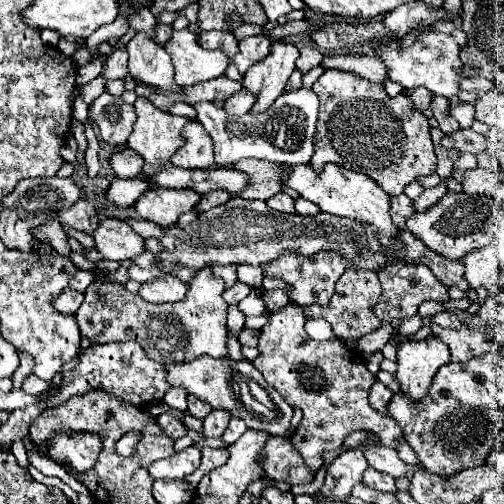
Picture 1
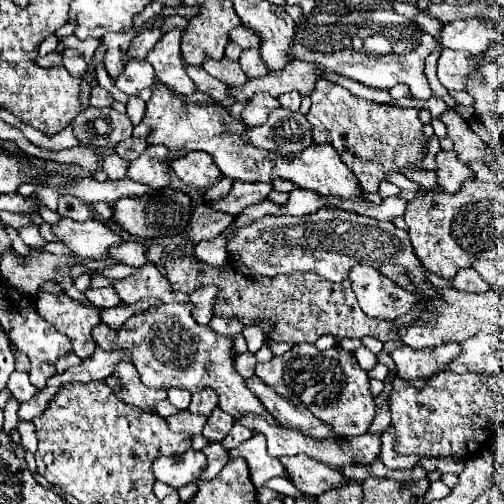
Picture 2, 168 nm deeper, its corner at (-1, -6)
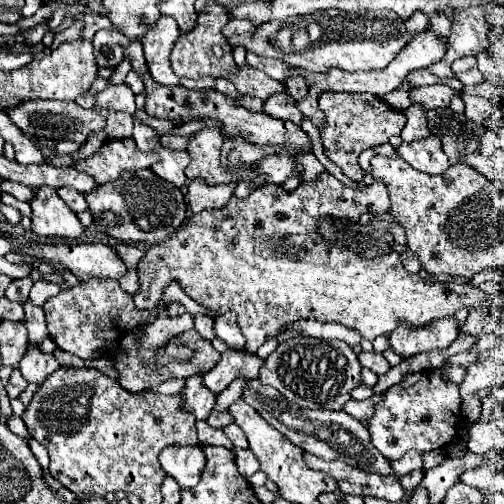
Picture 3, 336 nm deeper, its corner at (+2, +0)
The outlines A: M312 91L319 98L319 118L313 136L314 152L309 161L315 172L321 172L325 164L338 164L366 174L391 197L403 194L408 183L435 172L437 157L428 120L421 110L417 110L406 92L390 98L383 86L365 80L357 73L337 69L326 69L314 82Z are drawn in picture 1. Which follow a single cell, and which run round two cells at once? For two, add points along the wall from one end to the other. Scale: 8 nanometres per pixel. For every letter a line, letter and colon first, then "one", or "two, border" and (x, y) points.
A: one

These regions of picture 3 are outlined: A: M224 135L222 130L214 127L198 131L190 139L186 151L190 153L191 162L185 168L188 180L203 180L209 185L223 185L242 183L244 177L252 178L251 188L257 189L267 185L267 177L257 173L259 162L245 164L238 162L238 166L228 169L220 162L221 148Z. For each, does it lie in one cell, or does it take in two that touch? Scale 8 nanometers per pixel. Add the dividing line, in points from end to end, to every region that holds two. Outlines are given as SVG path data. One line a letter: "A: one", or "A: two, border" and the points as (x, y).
A: one

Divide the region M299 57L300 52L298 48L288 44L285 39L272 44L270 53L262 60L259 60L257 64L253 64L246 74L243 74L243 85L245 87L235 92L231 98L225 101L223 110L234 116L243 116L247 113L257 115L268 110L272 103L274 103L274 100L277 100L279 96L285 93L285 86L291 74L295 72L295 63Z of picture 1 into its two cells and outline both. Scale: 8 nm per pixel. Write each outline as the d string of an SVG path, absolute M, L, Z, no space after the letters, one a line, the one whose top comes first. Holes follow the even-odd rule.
M283 39L272 44L270 53L243 74L243 85L247 91L255 94L255 104L251 109L253 115L268 110L274 100L285 93L285 86L295 72L295 63L299 57L298 48Z
M244 87L225 101L223 110L226 110L226 112L234 116L243 116L244 114L251 113L254 104L255 94L251 94L250 91L247 91L247 88Z

